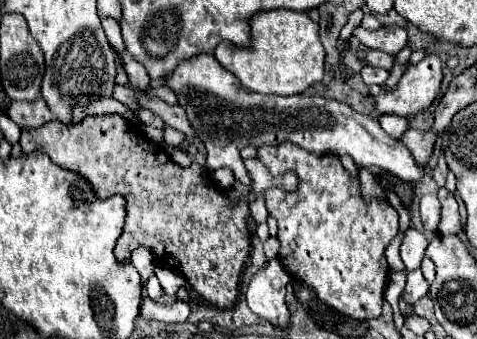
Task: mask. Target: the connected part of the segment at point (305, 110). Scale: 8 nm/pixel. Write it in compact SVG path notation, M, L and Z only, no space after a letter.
M199 53L193 61L183 61L177 65L175 73L163 77L165 87L169 87L177 103L187 111L187 119L195 129L199 141L207 149L207 169L215 171L223 165L231 167L235 179L251 191L251 177L241 161L239 151L247 145L261 147L267 143L291 141L303 149L315 151L317 155L349 153L359 167L381 167L401 181L415 183L421 181L423 169L413 161L413 155L401 141L389 137L379 121L369 115L353 111L349 105L309 95L261 95L243 89L239 79L233 77L211 53Z

